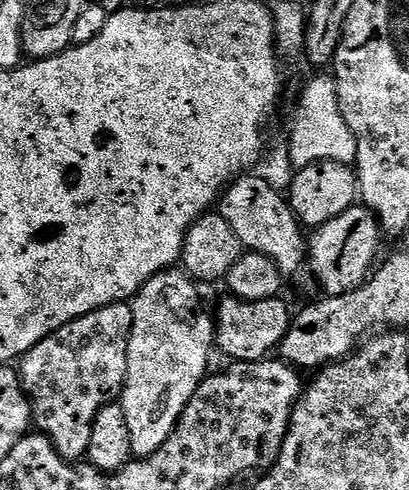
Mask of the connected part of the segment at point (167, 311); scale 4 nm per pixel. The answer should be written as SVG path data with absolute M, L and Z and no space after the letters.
M161 269L137 290L131 300L133 320L127 345L127 377L119 402L123 417L127 417L131 449L138 459L153 455L163 445L163 441L171 437L187 401L191 401L195 389L210 370L209 354L215 351L215 319L210 312L209 315L205 312L196 286L198 284L184 270Z

